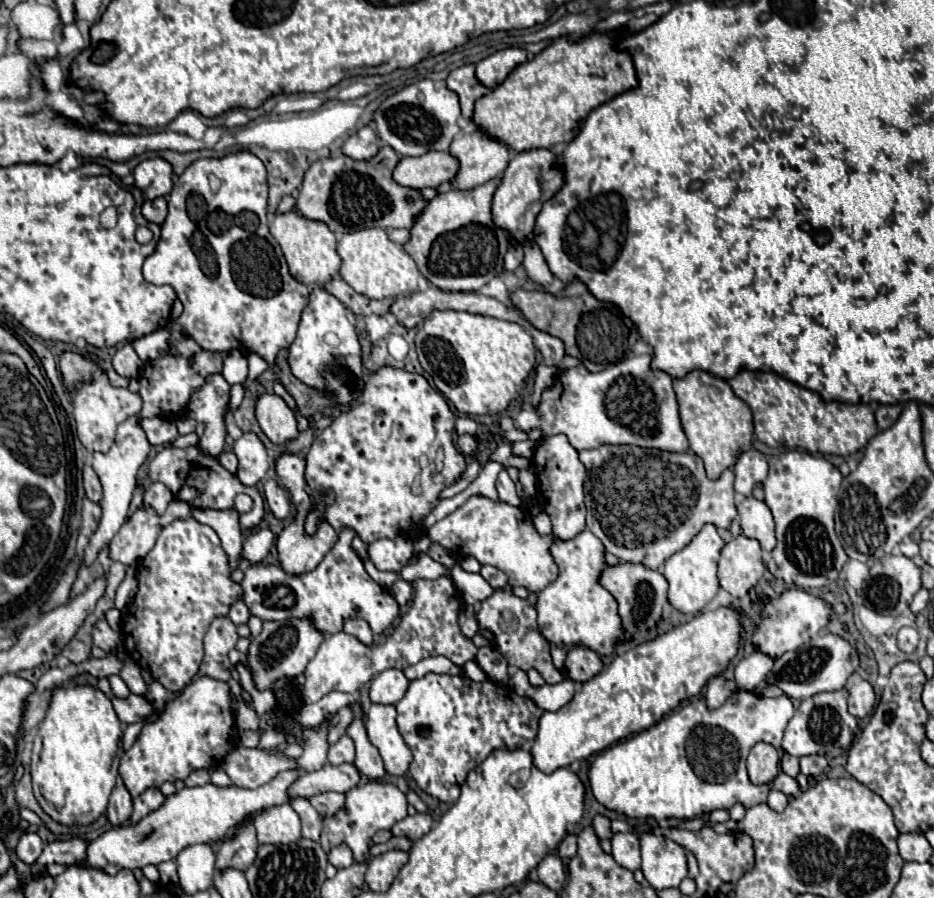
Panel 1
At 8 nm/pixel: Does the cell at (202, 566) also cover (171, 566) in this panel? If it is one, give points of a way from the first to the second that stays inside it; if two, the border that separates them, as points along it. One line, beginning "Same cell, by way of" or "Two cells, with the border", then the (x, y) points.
Same cell, by way of (187, 569)

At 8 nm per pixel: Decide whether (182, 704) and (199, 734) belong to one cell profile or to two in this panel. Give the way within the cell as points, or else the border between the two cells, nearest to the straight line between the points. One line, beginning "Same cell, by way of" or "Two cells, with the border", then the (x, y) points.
Same cell, by way of (196, 737)

